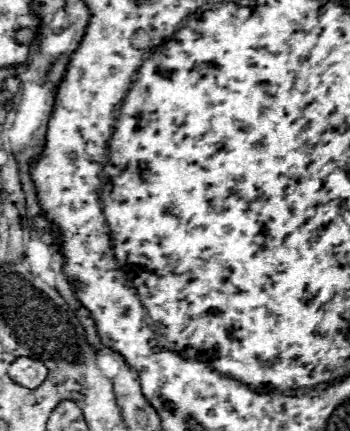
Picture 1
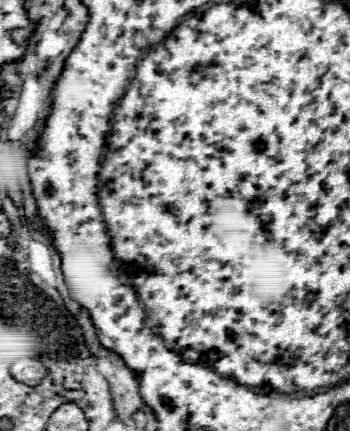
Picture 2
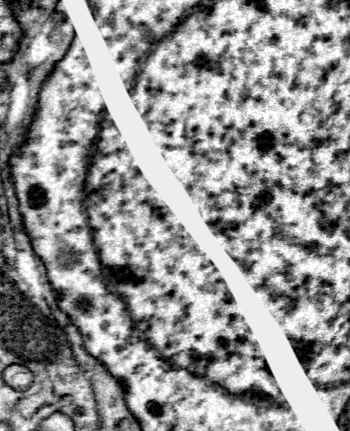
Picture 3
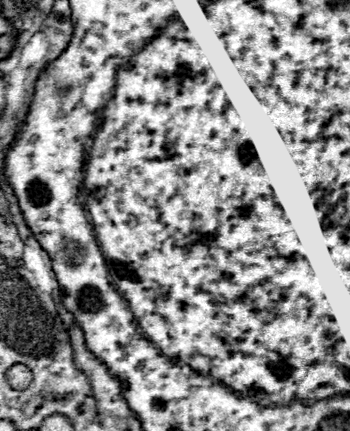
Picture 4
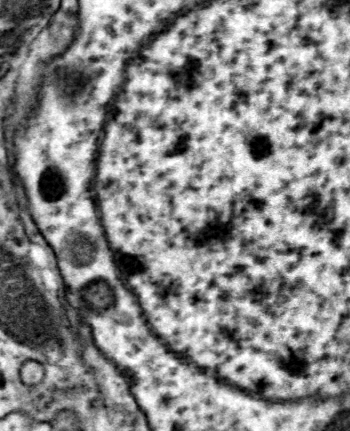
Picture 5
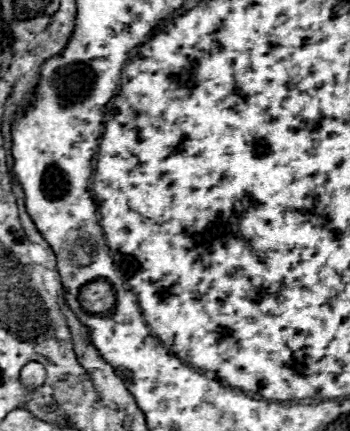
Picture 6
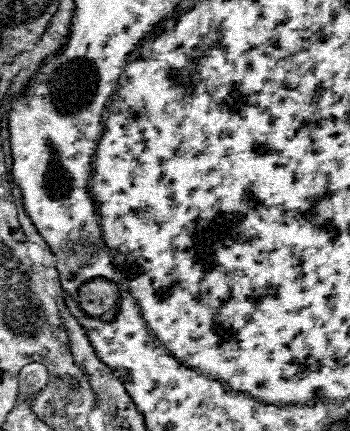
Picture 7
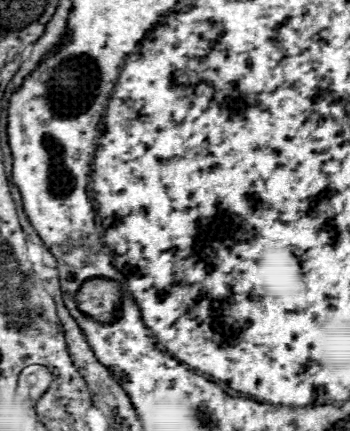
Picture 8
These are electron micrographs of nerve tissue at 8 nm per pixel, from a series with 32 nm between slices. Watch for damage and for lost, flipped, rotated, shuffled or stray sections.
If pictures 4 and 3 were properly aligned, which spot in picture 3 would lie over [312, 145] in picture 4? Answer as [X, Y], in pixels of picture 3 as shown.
[306, 148]

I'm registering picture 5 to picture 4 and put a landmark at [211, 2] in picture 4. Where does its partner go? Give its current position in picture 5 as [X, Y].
[203, 6]

